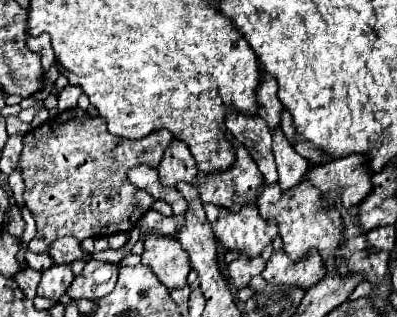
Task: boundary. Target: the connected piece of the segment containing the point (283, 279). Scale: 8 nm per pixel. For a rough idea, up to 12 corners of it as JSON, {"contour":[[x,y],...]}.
{"contour":[[279,249],[261,275],[267,283],[309,289],[325,277],[319,253],[291,261]]}

